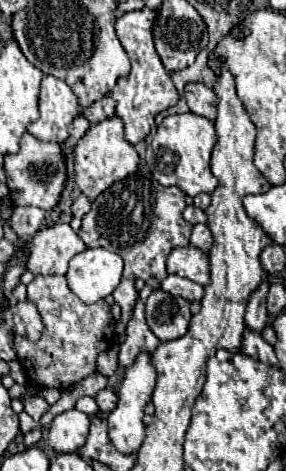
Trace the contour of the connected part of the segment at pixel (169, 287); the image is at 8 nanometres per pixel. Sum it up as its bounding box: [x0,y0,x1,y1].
[162,275,204,301]

